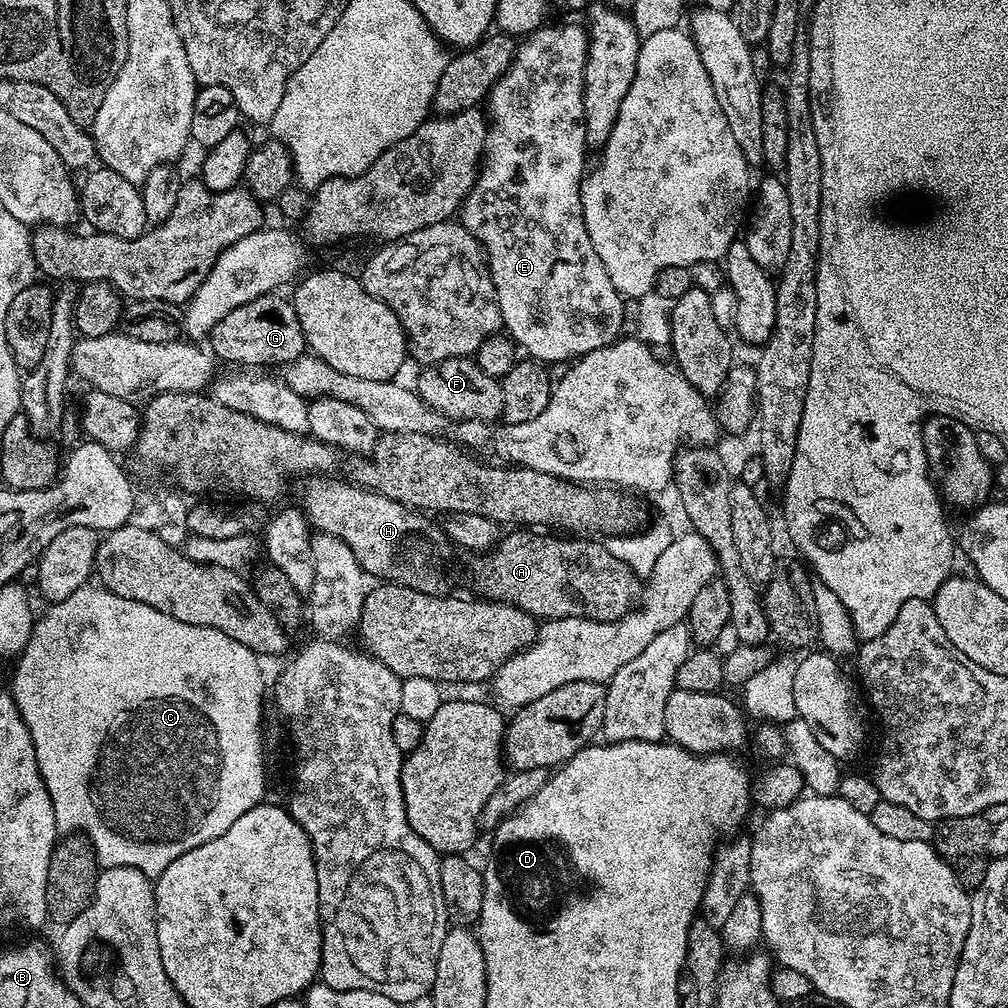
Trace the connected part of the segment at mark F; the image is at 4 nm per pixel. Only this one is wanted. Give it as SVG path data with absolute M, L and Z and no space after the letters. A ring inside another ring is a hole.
M471 357L444 359L438 364L425 367L418 378L416 391L428 406L446 414L451 420L497 421L504 411L503 383L488 375Z

